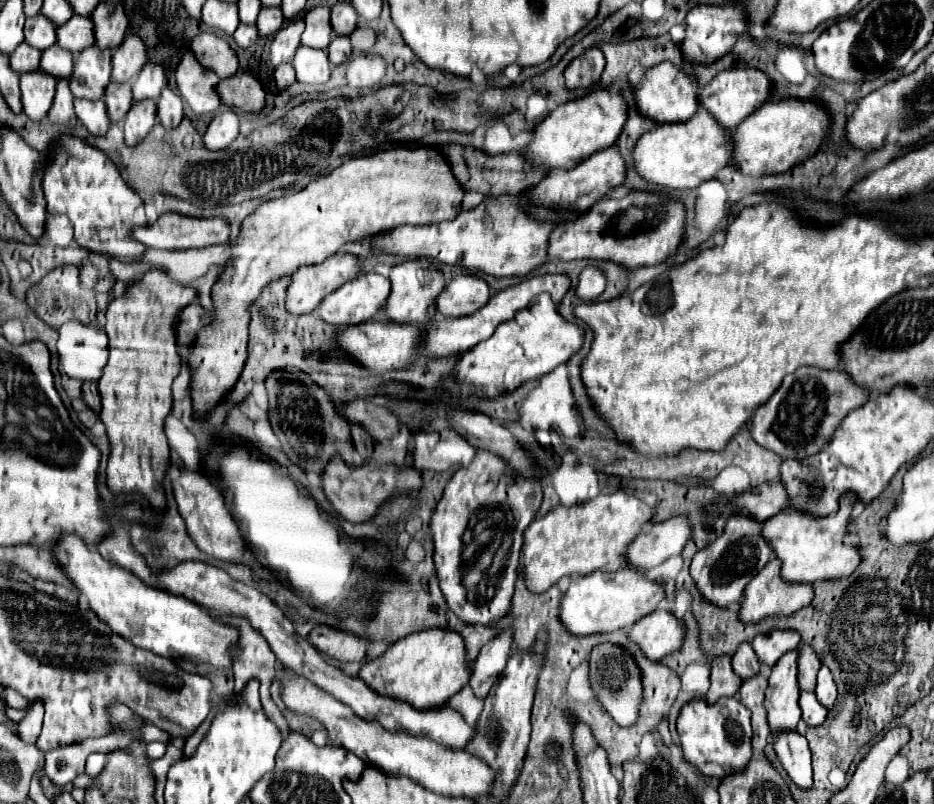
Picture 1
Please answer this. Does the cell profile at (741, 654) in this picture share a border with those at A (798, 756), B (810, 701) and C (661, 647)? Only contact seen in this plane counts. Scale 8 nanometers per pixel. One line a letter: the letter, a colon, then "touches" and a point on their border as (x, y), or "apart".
A: apart
B: apart
C: apart

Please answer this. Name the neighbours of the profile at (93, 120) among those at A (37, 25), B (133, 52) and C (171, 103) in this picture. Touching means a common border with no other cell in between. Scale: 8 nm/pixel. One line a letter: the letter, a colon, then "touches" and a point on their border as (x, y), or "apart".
A: apart
B: apart
C: apart

